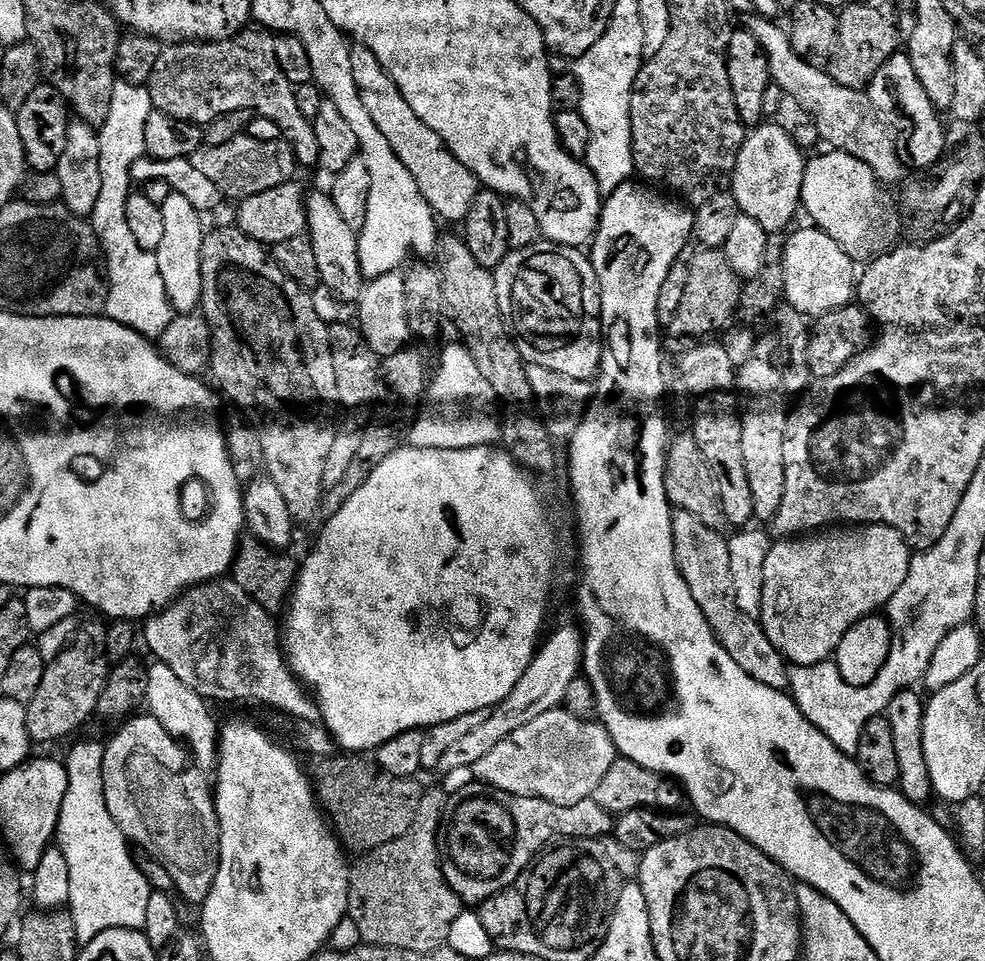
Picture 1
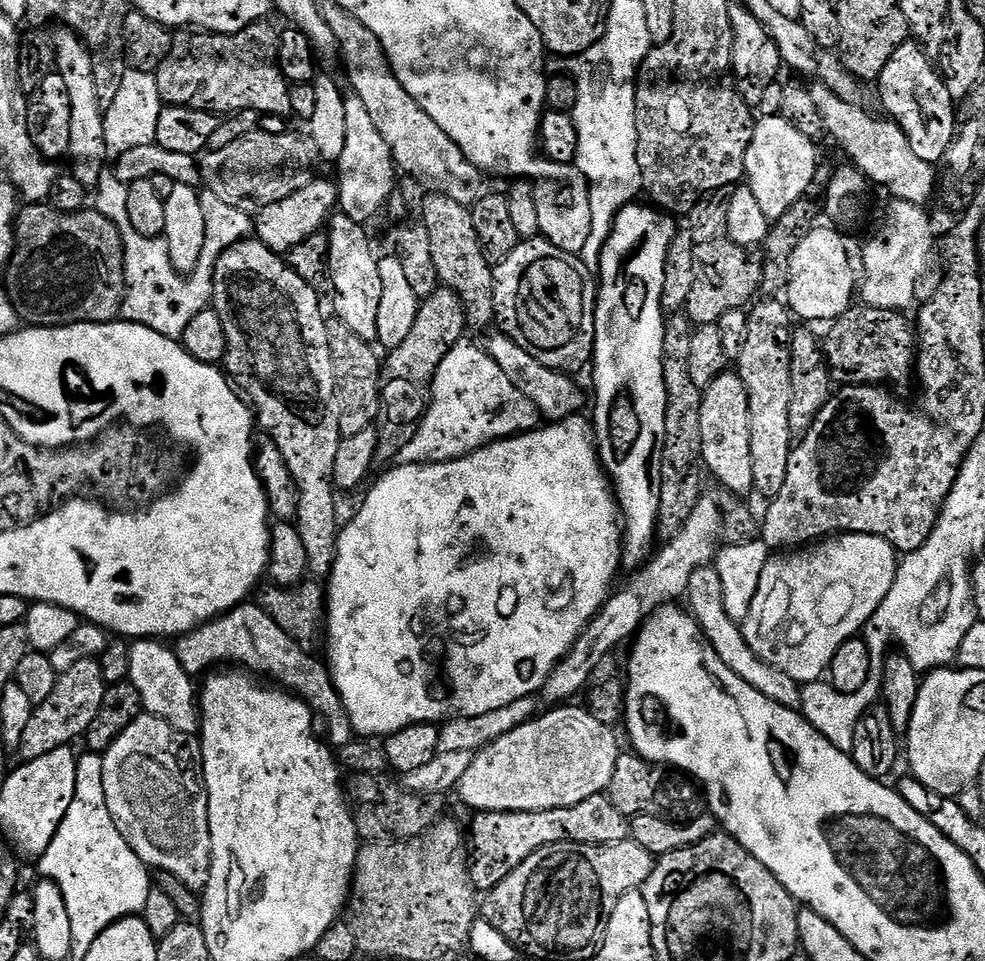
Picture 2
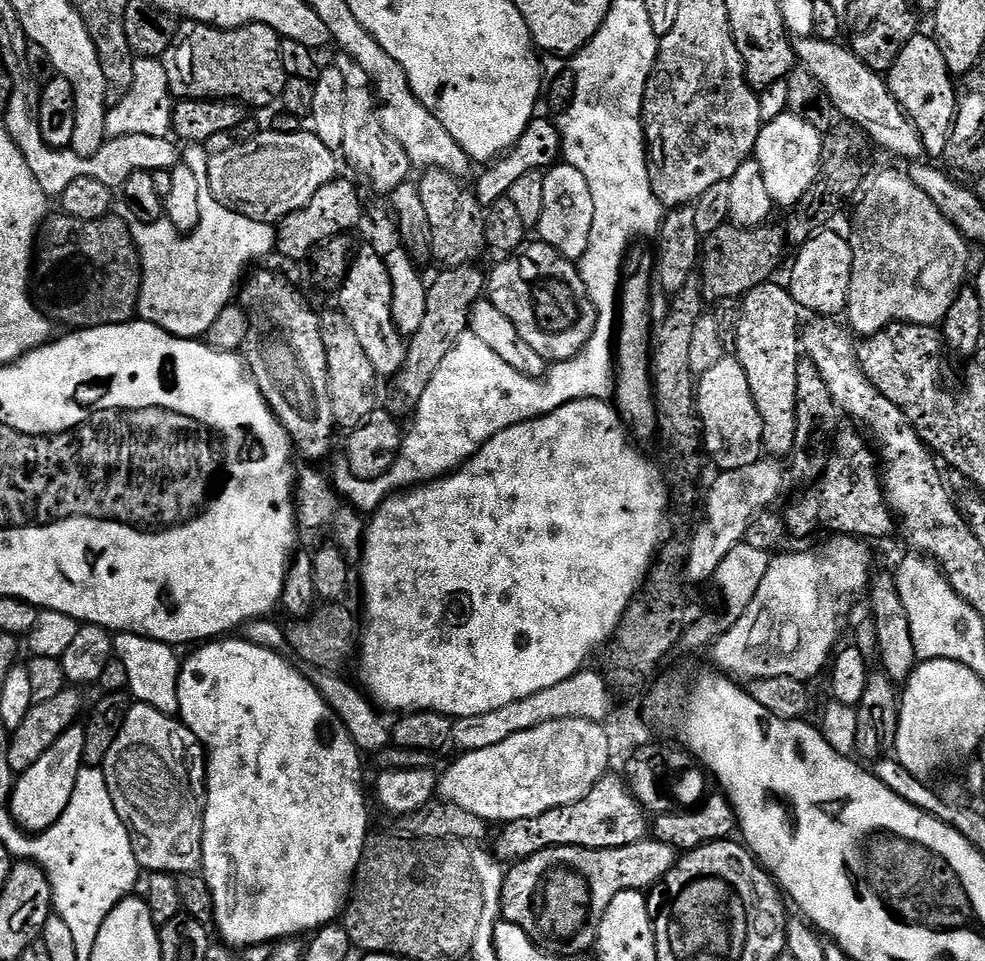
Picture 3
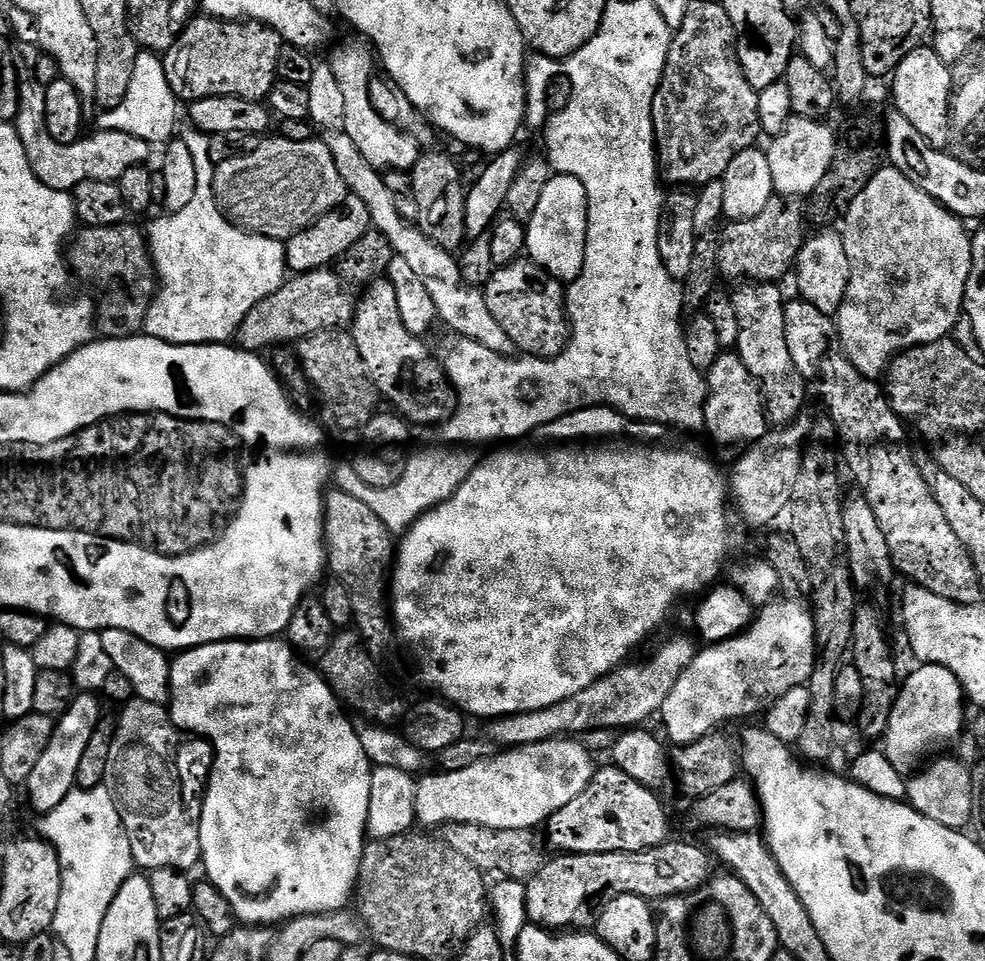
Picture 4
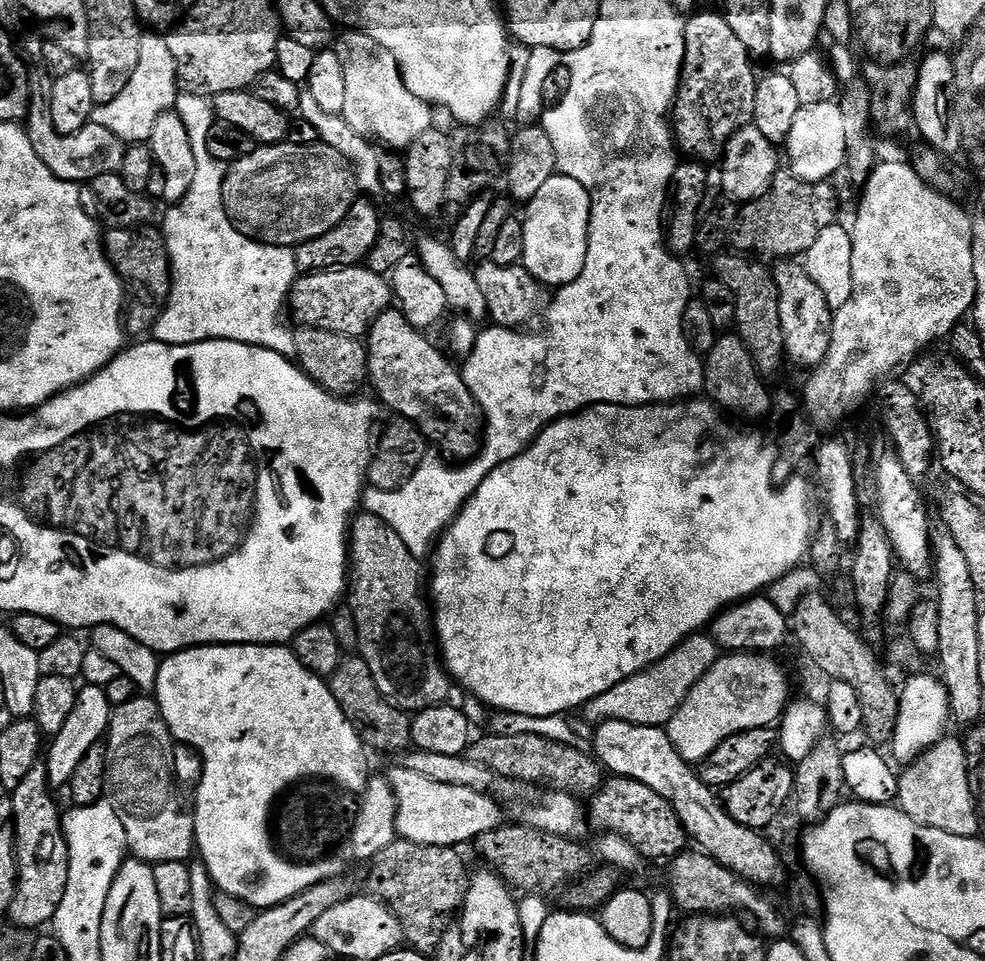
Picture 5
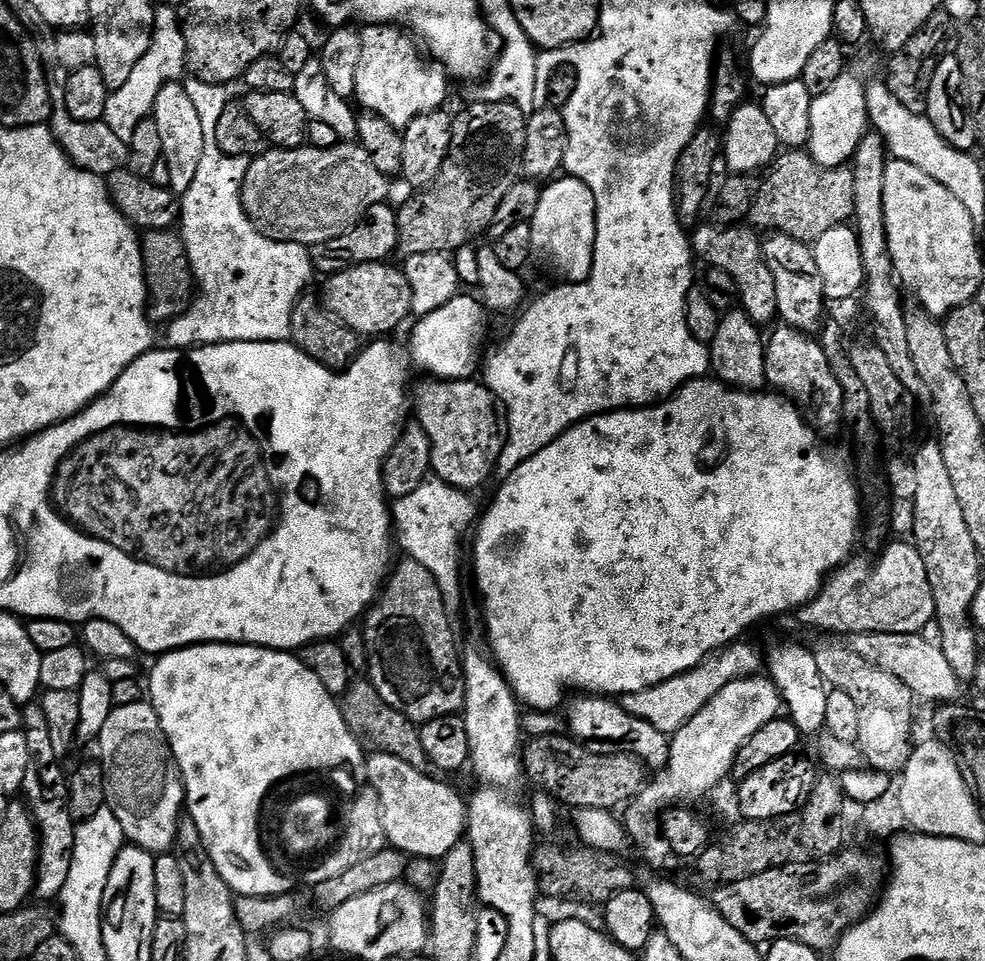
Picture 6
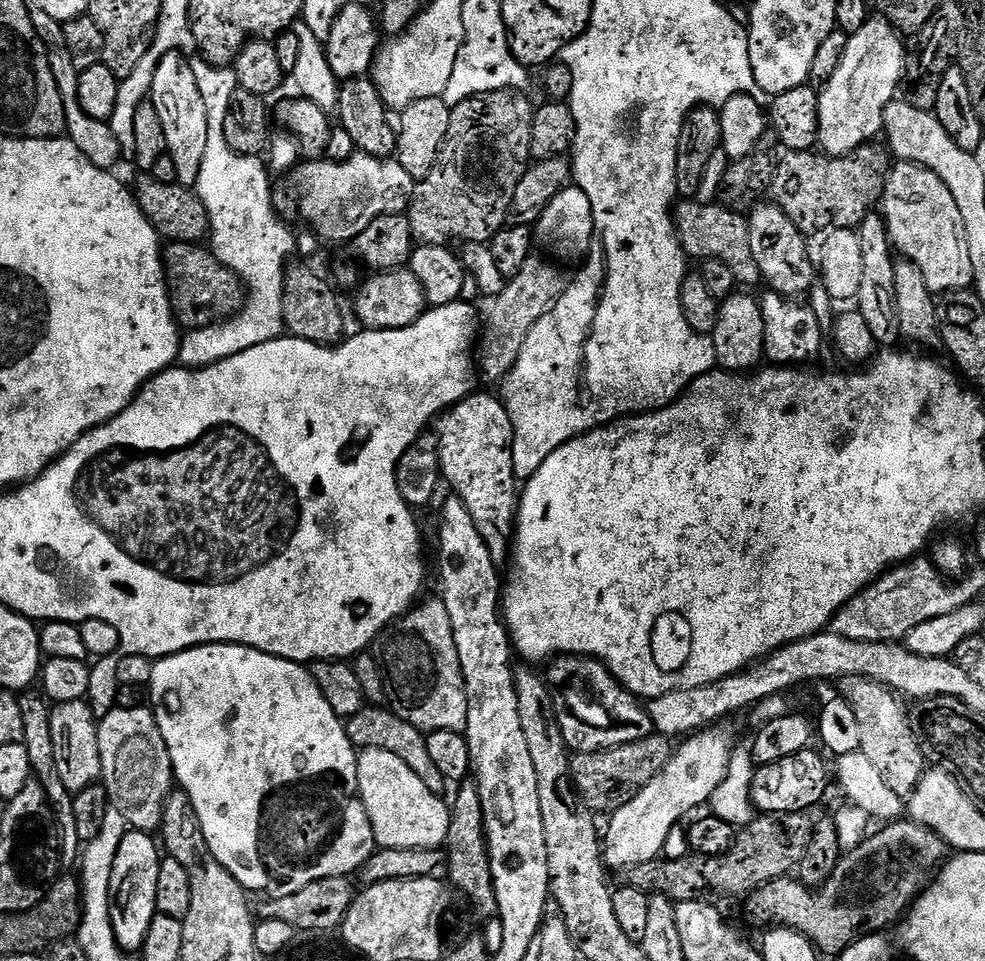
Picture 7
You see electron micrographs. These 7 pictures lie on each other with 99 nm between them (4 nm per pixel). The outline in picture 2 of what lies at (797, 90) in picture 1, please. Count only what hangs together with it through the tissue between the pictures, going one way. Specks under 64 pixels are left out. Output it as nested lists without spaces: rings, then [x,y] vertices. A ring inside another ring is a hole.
[[[816,86],[812,88],[812,97],[814,106],[824,119],[825,133],[833,136],[842,147],[848,148],[852,155],[851,163],[860,170],[874,185],[881,184],[897,200],[905,200],[911,204],[921,206],[927,205],[933,190],[935,192],[938,184],[938,174],[936,176],[935,167],[923,162],[914,150],[910,150],[908,139],[904,137],[904,131],[900,129],[899,124],[888,118],[879,120],[876,116],[867,116],[860,112],[856,102],[843,100],[836,93],[831,92],[829,88]]]

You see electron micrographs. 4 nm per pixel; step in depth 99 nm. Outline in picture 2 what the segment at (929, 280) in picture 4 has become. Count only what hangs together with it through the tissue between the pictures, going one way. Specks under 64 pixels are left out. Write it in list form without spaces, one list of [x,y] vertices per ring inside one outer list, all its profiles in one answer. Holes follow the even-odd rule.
[[[893,199],[891,201],[892,205],[889,206],[888,209],[884,212],[884,217],[880,220],[880,225],[876,228],[876,233],[873,234],[872,237],[869,238],[868,241],[864,244],[864,276],[862,272],[862,279],[858,284],[858,296],[860,296],[865,305],[870,308],[885,308],[886,310],[890,310],[891,312],[898,312],[901,310],[908,310],[908,307],[911,306],[912,303],[915,305],[917,303],[916,295],[920,292],[920,283],[924,280],[924,275],[927,274],[928,271],[932,268],[932,251],[937,251],[938,248],[938,240],[935,240],[932,237],[932,224],[928,221],[928,216],[924,213],[925,209],[918,204],[911,204],[910,202],[906,202],[905,200],[897,200]]]

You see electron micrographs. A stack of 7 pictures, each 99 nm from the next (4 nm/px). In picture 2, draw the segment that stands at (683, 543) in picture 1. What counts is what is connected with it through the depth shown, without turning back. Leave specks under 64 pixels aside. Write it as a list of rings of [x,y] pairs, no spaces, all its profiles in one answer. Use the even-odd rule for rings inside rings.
[[[703,566],[694,570],[694,574],[690,574],[687,600],[687,607],[699,624],[704,639],[710,642],[710,646],[714,646],[718,658],[722,658],[722,662],[726,662],[726,666],[730,666],[730,670],[734,670],[734,674],[742,678],[742,682],[750,682],[750,686],[754,686],[758,694],[766,694],[766,698],[782,706],[799,709],[801,685],[797,684],[794,678],[790,678],[790,674],[782,674],[782,670],[772,667],[767,660],[758,658],[758,654],[750,650],[743,627],[737,621],[735,624],[732,621],[735,620],[733,613],[726,610],[726,602],[722,598],[722,578],[719,577],[719,570],[715,566]]]

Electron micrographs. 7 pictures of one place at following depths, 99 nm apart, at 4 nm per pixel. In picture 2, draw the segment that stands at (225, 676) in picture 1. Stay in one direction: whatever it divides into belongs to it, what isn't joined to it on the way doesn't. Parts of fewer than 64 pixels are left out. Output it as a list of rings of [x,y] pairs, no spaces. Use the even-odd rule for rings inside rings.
[[[255,602],[237,604],[224,615],[217,616],[216,619],[210,620],[206,624],[201,624],[199,628],[193,629],[192,632],[184,633],[175,641],[174,651],[180,665],[193,678],[203,677],[205,673],[217,666],[239,666],[253,674],[259,674],[303,700],[317,717],[324,716],[324,724],[328,727],[329,737],[327,736],[327,739],[337,749],[346,746],[354,739],[350,714],[340,697],[339,690],[336,689],[336,683],[332,681],[332,674],[329,672],[325,661],[323,659],[315,660],[308,653],[309,649],[305,645],[299,644],[294,638],[290,638],[286,634],[286,630],[282,630],[282,626],[278,626],[278,622],[274,622],[274,618],[270,618],[270,614],[266,614],[266,610],[262,610],[260,605]]]

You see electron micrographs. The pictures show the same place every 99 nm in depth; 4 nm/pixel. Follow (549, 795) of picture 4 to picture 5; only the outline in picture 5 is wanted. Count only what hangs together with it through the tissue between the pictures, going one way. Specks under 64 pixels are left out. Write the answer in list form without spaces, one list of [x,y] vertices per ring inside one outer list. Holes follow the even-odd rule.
[[[397,766],[392,773],[387,773],[386,779],[392,783],[396,795],[396,831],[399,839],[422,846],[456,848],[467,840],[468,843],[475,841],[477,836],[501,827],[501,805],[489,793],[434,782],[403,766]]]

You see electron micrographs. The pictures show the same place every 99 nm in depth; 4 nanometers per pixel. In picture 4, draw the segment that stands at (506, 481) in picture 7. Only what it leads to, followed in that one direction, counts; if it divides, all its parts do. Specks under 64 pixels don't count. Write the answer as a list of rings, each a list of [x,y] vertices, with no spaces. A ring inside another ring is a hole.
[[[387,278],[373,280],[363,292],[364,297],[359,297],[356,315],[352,317],[350,335],[358,346],[358,354],[362,354],[362,362],[366,362],[370,378],[376,383],[376,391],[393,404],[391,407],[409,425],[443,424],[456,411],[456,389],[448,380],[445,365],[428,353],[421,337],[410,334],[410,330],[402,326],[398,294],[394,294],[394,286]]]

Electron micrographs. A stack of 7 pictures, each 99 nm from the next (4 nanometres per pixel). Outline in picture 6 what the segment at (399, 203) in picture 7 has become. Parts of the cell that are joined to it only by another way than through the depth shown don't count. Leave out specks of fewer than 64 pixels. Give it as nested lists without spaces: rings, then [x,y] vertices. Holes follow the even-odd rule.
[[[336,142],[333,148],[278,148],[266,150],[255,157],[240,184],[242,206],[250,222],[266,238],[277,242],[290,242],[315,246],[330,242],[350,231],[370,210],[370,206],[385,203],[388,197],[389,177],[374,166],[370,154],[356,142]]]

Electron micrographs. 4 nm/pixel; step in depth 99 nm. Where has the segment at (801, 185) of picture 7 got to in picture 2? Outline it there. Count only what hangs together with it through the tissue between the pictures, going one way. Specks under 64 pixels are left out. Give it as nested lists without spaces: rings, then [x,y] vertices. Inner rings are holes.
[[[717,238],[697,244],[694,250],[694,287],[690,289],[686,309],[688,319],[696,326],[719,324],[729,314],[747,309],[757,299],[763,273],[761,257],[733,240]]]

